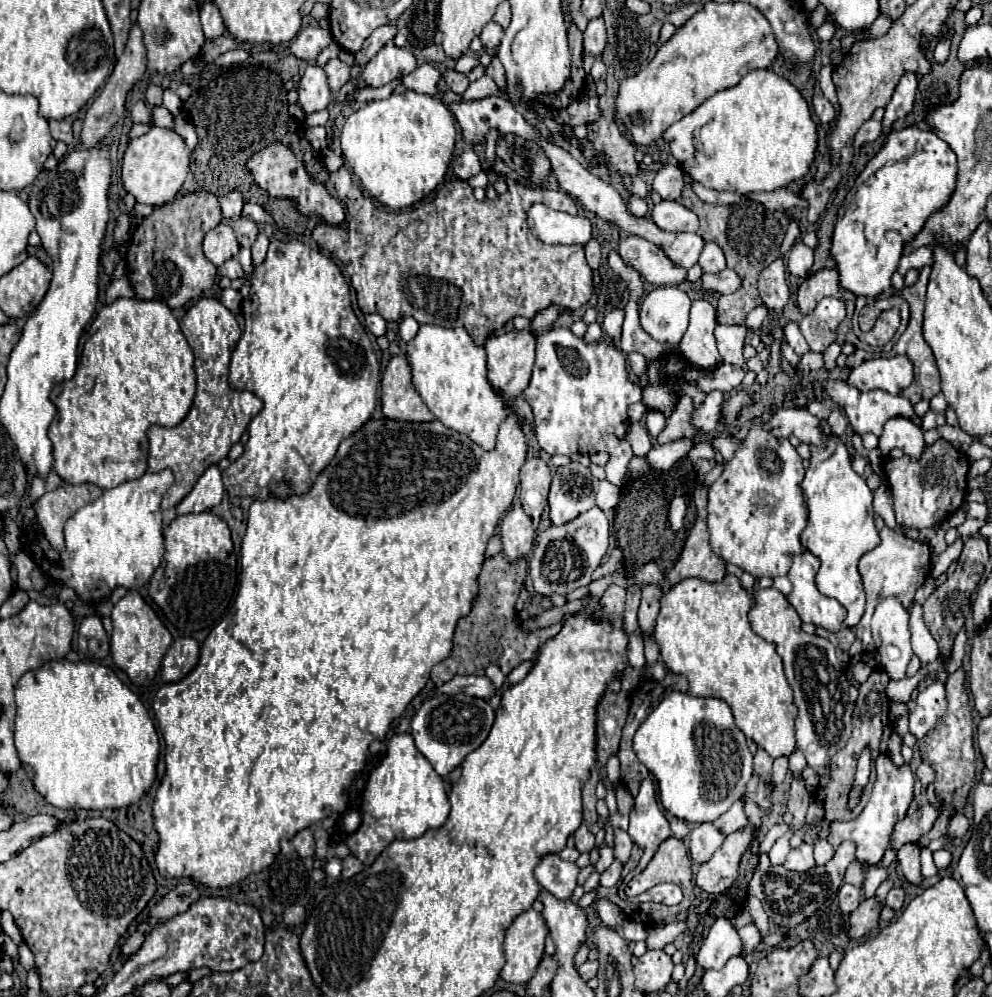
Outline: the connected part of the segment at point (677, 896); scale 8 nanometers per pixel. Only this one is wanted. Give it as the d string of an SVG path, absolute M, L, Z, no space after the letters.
M664 882L664 884L658 884L646 892L642 892L640 896L636 898L630 898L634 902L662 902L662 904L678 904L682 900L682 890L678 886L674 886L672 882Z

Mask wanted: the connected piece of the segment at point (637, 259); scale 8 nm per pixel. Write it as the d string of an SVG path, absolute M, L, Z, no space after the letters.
M628 236L620 242L620 256L634 266L650 284L680 284L686 282L686 268L670 262L664 250L652 242Z

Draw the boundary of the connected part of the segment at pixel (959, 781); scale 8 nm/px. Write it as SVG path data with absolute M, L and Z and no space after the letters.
M958 668L954 674L948 676L946 680L946 696L948 696L948 712L946 716L932 728L922 740L920 740L920 754L922 760L928 762L934 772L934 790L936 796L940 798L940 816L934 822L934 828L924 834L916 844L924 848L930 840L940 838L946 834L946 826L956 810L960 810L966 804L968 792L974 786L974 766L976 766L976 752L974 752L974 742L972 742L972 714L970 714L970 700L966 692L966 674L964 668Z

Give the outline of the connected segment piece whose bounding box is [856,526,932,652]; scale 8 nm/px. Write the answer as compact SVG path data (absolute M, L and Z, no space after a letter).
M884 526L880 530L880 538L882 538L880 544L876 548L868 550L860 558L860 564L858 564L858 570L864 580L864 590L866 590L866 612L860 620L860 624L856 626L856 636L862 640L866 652L876 650L874 640L872 640L872 632L870 632L870 618L872 618L876 604L886 596L898 596L902 600L902 604L908 608L912 604L914 592L926 582L926 578L930 576L930 570L932 570L932 562L930 562L932 552L926 542L910 540L904 534L900 534L888 526Z

